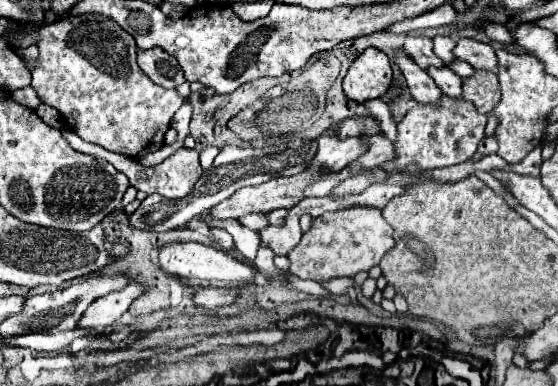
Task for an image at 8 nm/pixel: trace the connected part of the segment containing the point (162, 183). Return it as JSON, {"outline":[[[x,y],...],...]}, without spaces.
{"outline":[[[70,129],[62,131],[62,135],[70,141],[70,145],[72,145],[76,151],[94,155],[94,157],[98,157],[98,159],[108,159],[118,171],[122,171],[124,175],[128,175],[132,187],[136,187],[138,191],[144,191],[144,193],[148,193],[148,195],[160,193],[160,195],[166,197],[166,199],[184,199],[184,197],[188,197],[188,193],[192,193],[196,181],[202,177],[202,167],[200,167],[200,163],[198,163],[198,153],[196,153],[196,151],[190,151],[190,149],[184,149],[184,147],[178,149],[174,155],[170,155],[170,157],[168,157],[166,161],[162,161],[160,165],[144,167],[136,159],[118,155],[118,153],[110,153],[110,151],[102,149],[100,145],[82,141],[82,139],[80,139],[74,131],[70,131]]]}

